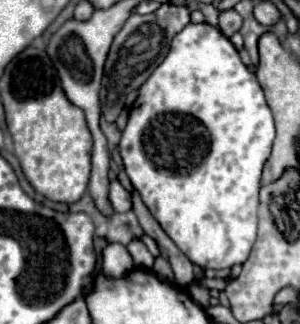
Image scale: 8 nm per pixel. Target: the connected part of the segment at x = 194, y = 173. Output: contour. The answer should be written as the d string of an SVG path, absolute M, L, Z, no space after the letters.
M202 22L202 24L184 26L184 30L180 30L180 34L176 34L176 38L172 38L172 46L168 50L168 56L150 74L148 82L144 82L144 86L140 86L138 98L130 110L126 130L122 132L120 156L124 162L124 172L128 174L132 186L140 194L140 198L146 204L146 208L150 210L150 214L162 226L162 230L172 238L172 242L192 260L192 264L196 264L204 270L206 268L222 270L222 268L232 268L234 264L242 264L248 258L250 248L256 240L256 210L258 210L260 176L262 176L262 168L264 168L266 160L270 158L272 140L274 140L274 118L272 118L272 112L264 100L262 86L258 84L255 74L242 64L232 42L216 26Z

